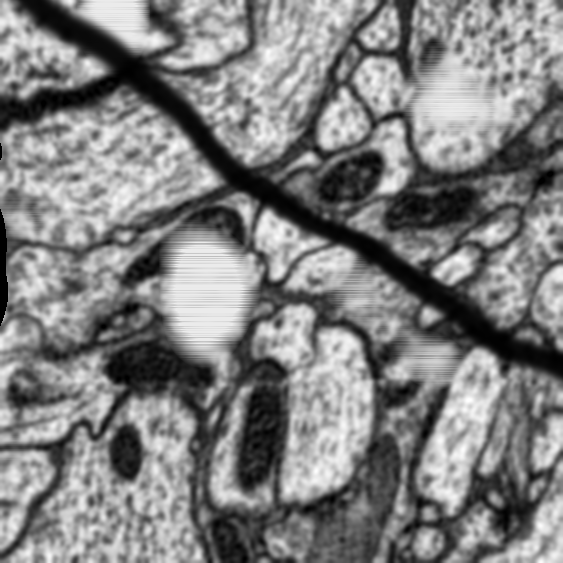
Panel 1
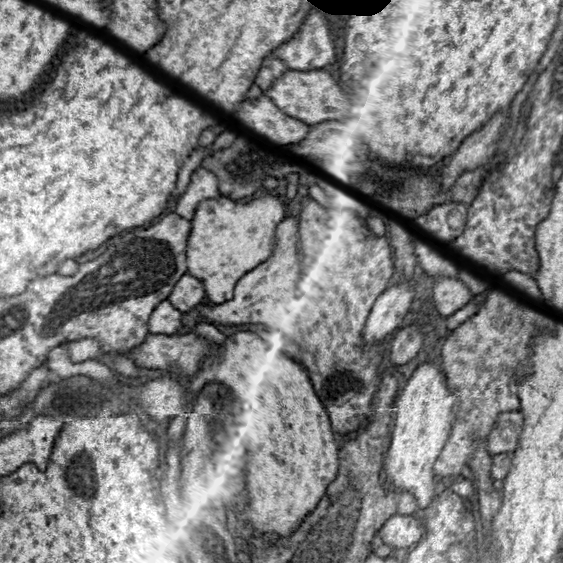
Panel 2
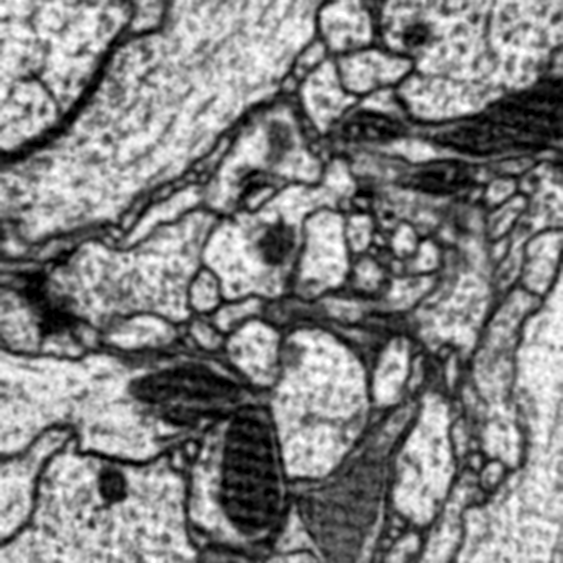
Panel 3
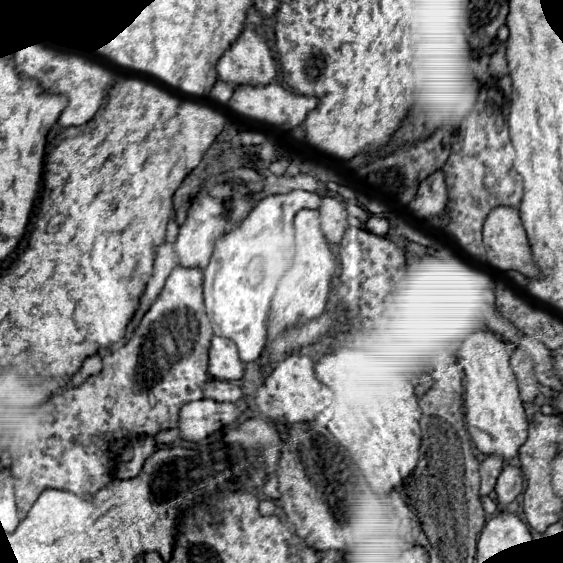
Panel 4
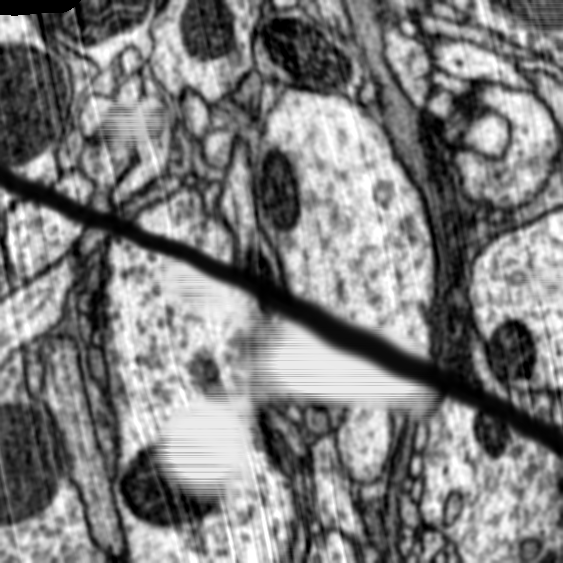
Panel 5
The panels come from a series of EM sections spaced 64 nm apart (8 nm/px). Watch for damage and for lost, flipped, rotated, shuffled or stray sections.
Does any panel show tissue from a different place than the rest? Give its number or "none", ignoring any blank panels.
5

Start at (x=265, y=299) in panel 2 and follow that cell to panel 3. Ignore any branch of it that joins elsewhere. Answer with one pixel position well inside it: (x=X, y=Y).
(x=324, y=265)

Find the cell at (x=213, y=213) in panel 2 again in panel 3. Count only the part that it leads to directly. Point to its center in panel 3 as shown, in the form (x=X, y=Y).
(x=253, y=254)

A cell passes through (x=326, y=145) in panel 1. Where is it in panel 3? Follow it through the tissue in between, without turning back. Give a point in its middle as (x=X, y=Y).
(x=322, y=96)

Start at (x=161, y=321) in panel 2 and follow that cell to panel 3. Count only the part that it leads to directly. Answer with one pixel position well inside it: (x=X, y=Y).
(x=209, y=340)

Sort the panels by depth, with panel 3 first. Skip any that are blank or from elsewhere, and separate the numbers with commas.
3, 4, 1, 2

